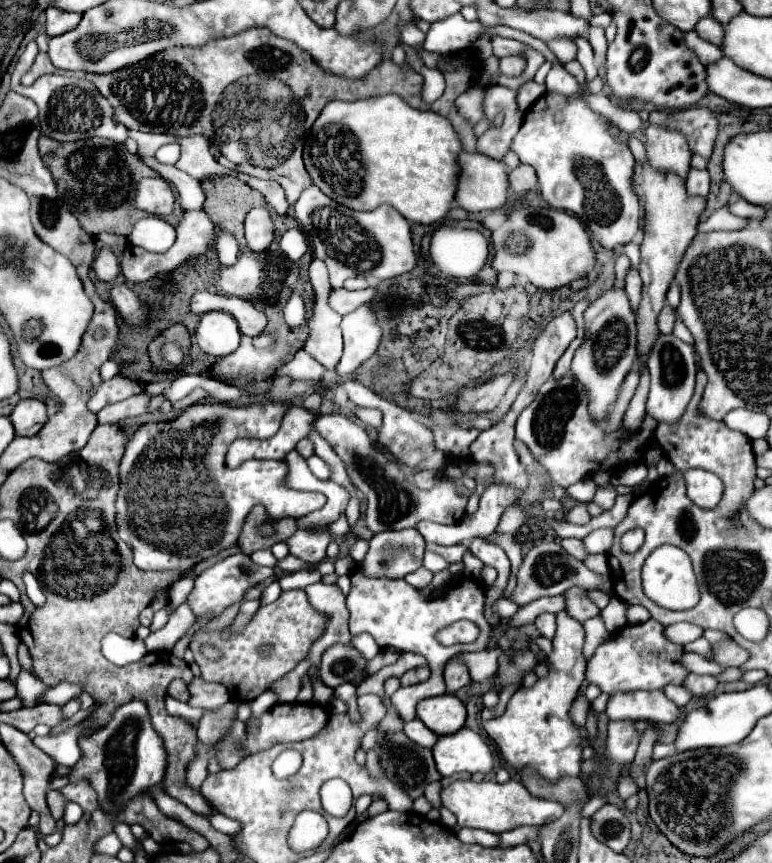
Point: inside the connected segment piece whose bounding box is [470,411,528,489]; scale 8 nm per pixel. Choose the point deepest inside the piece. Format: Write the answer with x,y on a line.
496,444

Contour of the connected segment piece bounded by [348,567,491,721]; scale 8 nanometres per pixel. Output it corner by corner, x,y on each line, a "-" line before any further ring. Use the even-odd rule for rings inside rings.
362,567
352,575
352,589
348,593
348,609
350,609
350,633
358,635
362,631
370,633
376,643
386,649
394,647
400,652
414,652
424,655
428,659
430,667
430,677
424,683
410,685
410,687
400,687
392,697
392,705
396,707
398,715
406,719
416,717
416,703
426,697
436,697
446,693
446,683
444,683
444,667
452,655
460,652
478,652
487,648
490,637
491,626
484,619
484,587
476,579
464,579
448,591
440,593
438,597
424,599
414,587
410,587
404,579
384,579
384,577
366,577
362,573
-
458,619
468,619
474,621
480,627
480,635
473,643
458,643
450,647
442,647
436,639
434,633

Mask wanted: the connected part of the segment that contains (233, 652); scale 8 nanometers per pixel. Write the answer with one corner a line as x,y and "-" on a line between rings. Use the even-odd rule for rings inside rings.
294,589
294,591
284,591
274,603
262,605
262,607
254,613
254,617
250,619
250,623
248,623
242,631
238,631
238,633
234,633
234,635
232,635
232,633
224,635
224,631
198,631
198,633
194,635
194,639
192,639
192,643
190,643
190,649
192,649
194,659
196,659
196,663
198,663
200,671
202,671
202,677
204,677
206,681
216,681
216,683
226,685
226,687
228,687
228,693
230,693
230,697
232,697
234,701
250,701
250,699
258,697
260,693
264,693
264,689
266,689
274,679
280,679
282,675
286,675
288,671
292,671
292,669
308,655
310,645
318,639
318,635
320,635
322,631
324,631
324,617
318,615
318,613
310,607
308,597
306,597
306,593
304,593
302,589
-
204,643
216,645
216,647
224,653
224,657
222,657
220,661
208,661
208,659
204,659
202,653
200,653
200,645
204,645
-
266,643
272,645
272,653
270,653
268,657
260,655
260,651
258,651
258,649
260,649
262,645
266,645

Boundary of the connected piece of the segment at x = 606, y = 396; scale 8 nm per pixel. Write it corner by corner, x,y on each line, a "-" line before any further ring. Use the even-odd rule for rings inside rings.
606,291
596,299
584,313
586,319
586,337
578,347
570,373
588,389
590,393
590,413
594,419
604,419
610,411
610,405
616,401
618,389
628,375
636,359
636,321
624,291

